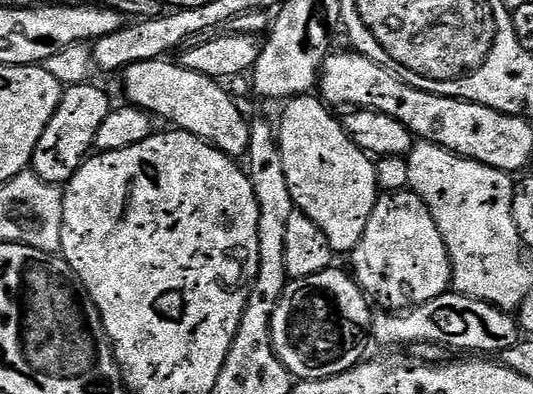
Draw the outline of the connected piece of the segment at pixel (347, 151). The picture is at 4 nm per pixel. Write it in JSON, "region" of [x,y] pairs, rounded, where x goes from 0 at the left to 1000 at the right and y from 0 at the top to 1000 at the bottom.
{"region":[[[574,239],[568,244],[552,244],[550,251],[533,256],[531,274],[535,274],[535,287],[529,289],[527,307],[518,307],[516,315],[516,353],[523,381],[531,391],[531,442],[538,442],[538,482],[546,482],[546,503],[550,505],[555,536],[568,541],[576,553],[583,553],[583,563],[591,563],[598,574],[598,584],[606,584],[606,594],[614,594],[614,614],[625,627],[627,642],[660,642],[662,629],[674,624],[674,604],[681,604],[681,594],[689,584],[689,563],[696,553],[696,533],[707,518],[711,480],[707,475],[705,414],[702,414],[683,381],[674,371],[666,371],[666,360],[659,360],[659,350],[647,335],[645,312],[634,297],[630,305],[617,287],[623,282],[593,241]]]}

